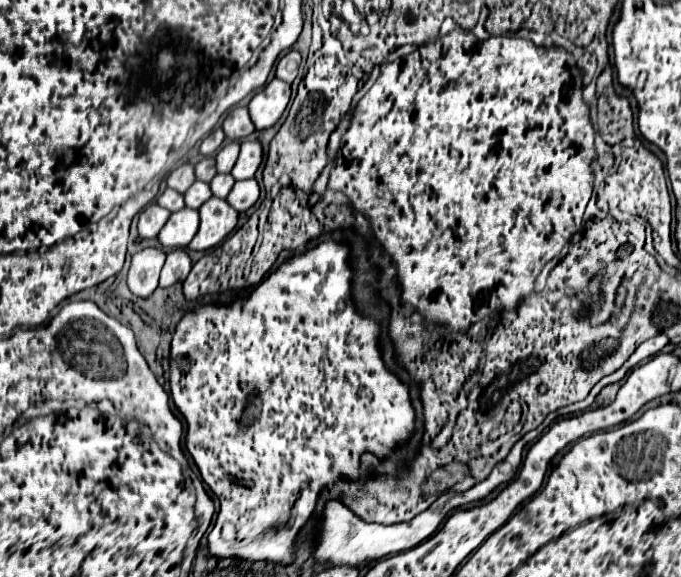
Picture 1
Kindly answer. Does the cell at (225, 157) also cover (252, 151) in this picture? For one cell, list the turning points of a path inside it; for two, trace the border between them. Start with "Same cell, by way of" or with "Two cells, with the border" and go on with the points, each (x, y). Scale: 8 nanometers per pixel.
Two cells, with the border (231, 173), (231, 170), (233, 169), (233, 166), (235, 166), (235, 164), (237, 163), (240, 154), (240, 143)

